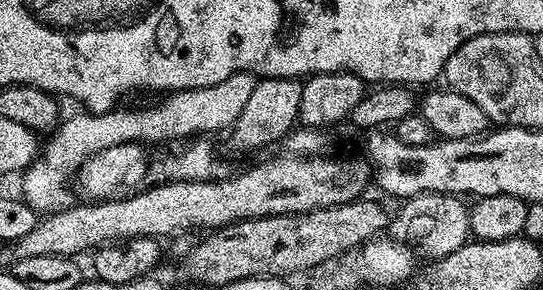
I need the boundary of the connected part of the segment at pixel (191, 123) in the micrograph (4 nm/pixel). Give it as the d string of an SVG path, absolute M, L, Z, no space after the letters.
M237 72L233 76L228 76L226 80L221 80L221 84L209 84L209 88L193 88L192 90L177 90L166 95L164 102L159 102L156 106L147 106L144 110L123 110L116 108L107 111L106 114L92 114L90 112L78 112L72 118L64 117L59 125L55 127L53 133L46 139L41 153L35 161L22 171L23 191L21 197L23 201L30 204L36 212L54 212L66 210L72 205L71 190L67 185L72 185L73 179L78 175L79 170L97 152L101 152L110 146L120 146L126 142L179 142L194 139L196 136L211 136L218 130L230 131L231 125L241 116L245 109L245 104L249 101L255 83L256 75L246 72Z

